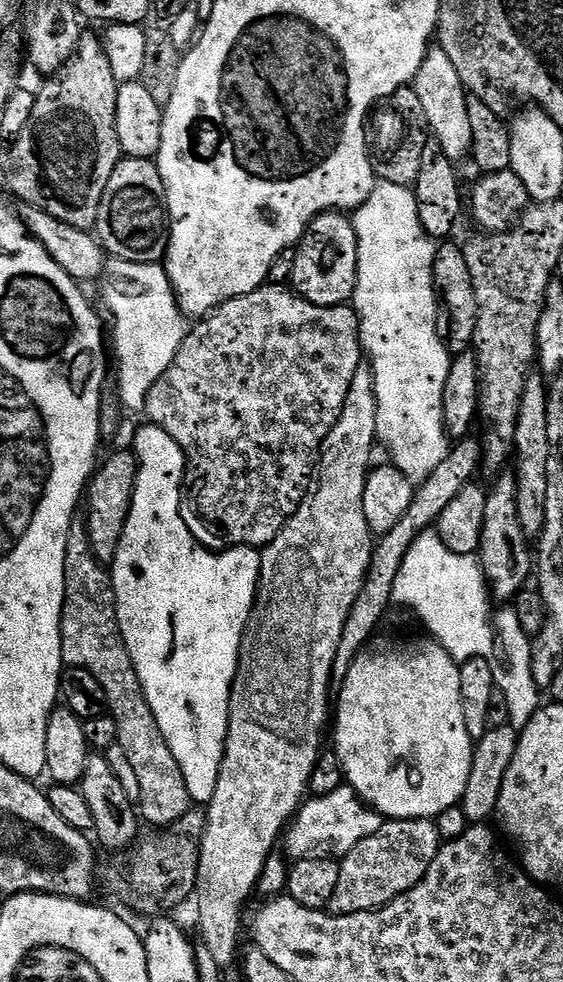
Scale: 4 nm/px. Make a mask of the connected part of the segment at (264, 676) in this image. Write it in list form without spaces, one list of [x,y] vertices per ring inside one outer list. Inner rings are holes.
[[[362,366],[354,374],[354,382],[350,382],[350,394],[346,394],[346,406],[342,406],[342,414],[338,418],[338,422],[334,426],[334,430],[330,430],[330,434],[326,439],[324,439],[324,447],[322,449],[322,455],[318,460],[318,475],[314,480],[314,487],[309,491],[308,495],[304,497],[304,501],[298,506],[298,510],[292,515],[286,522],[286,526],[278,534],[278,538],[274,538],[274,542],[264,545],[262,551],[260,552],[260,585],[256,587],[256,604],[252,608],[252,613],[248,619],[248,625],[244,631],[244,637],[242,638],[242,646],[240,647],[240,661],[236,667],[236,677],[232,683],[232,693],[230,694],[230,710],[228,711],[228,737],[224,743],[224,757],[222,758],[222,766],[220,767],[220,773],[218,774],[218,786],[214,786],[214,798],[206,806],[206,815],[208,821],[206,822],[206,830],[204,831],[204,837],[200,843],[200,879],[198,881],[198,900],[200,896],[200,928],[204,931],[203,939],[208,942],[212,942],[215,936],[228,936],[231,932],[236,932],[240,928],[240,910],[243,908],[244,903],[247,902],[251,896],[254,896],[256,892],[256,883],[258,878],[262,874],[262,866],[266,866],[268,857],[273,855],[274,849],[272,848],[281,839],[282,833],[289,827],[290,821],[295,817],[302,801],[305,799],[306,793],[309,791],[308,783],[312,777],[312,771],[316,769],[316,763],[320,761],[322,755],[322,747],[320,748],[320,743],[324,740],[324,727],[329,727],[330,724],[330,700],[328,704],[328,692],[332,688],[332,667],[334,666],[334,654],[338,654],[338,642],[342,642],[342,630],[346,627],[346,618],[350,618],[350,610],[354,610],[354,602],[358,602],[358,594],[362,590],[362,586],[366,582],[366,574],[370,570],[370,562],[372,561],[372,549],[374,547],[374,537],[370,526],[366,522],[366,510],[364,509],[364,491],[366,490],[366,482],[368,481],[368,474],[370,471],[370,465],[373,463],[372,460],[372,447],[377,447],[378,437],[376,435],[376,423],[378,422],[378,402],[376,401],[376,391],[374,390],[374,378],[372,377],[372,369],[368,366]]]

